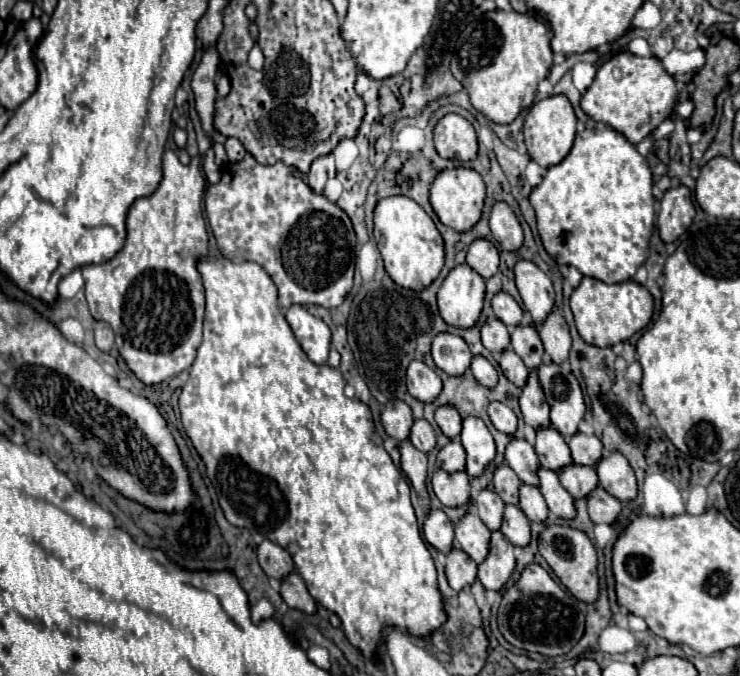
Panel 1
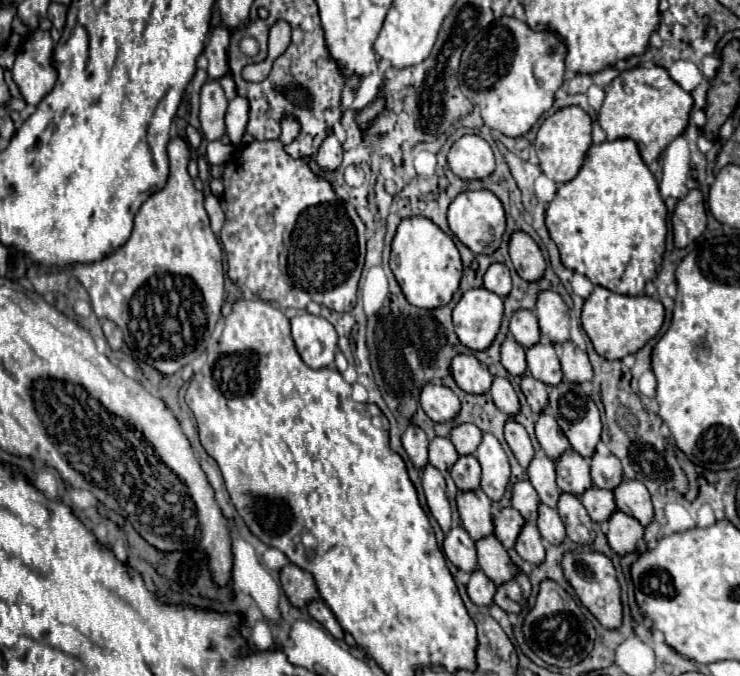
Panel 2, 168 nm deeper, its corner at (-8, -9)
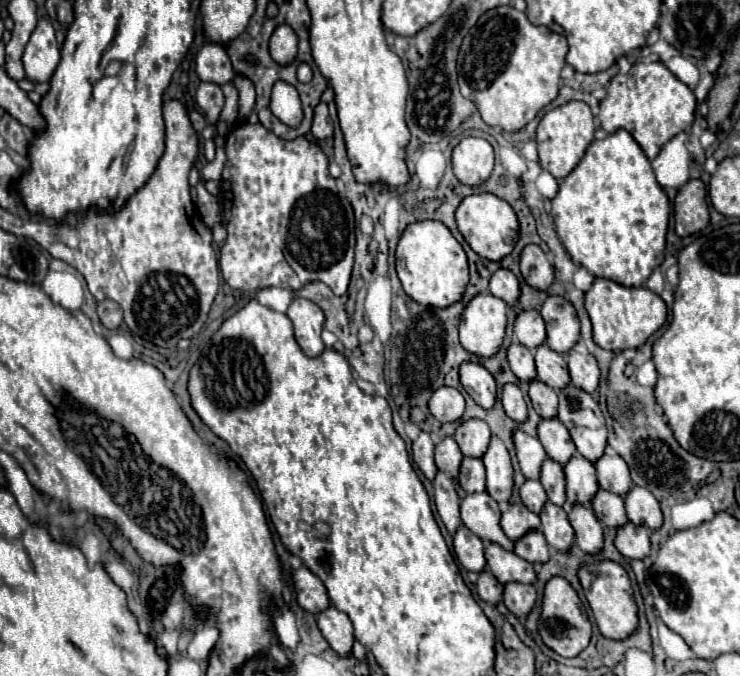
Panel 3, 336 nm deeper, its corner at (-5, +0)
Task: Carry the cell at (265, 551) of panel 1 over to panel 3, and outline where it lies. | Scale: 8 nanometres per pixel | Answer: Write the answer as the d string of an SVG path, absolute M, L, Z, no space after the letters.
M306 567L294 571L294 585L296 585L296 591L298 591L298 603L300 603L302 609L306 609L306 611L316 615L316 613L320 613L320 611L330 607L326 587Z

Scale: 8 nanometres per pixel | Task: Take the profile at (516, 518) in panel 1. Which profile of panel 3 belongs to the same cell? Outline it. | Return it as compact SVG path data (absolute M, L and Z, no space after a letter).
M530 531L522 539L518 539L514 553L530 563L546 563L550 559L548 543L540 531Z

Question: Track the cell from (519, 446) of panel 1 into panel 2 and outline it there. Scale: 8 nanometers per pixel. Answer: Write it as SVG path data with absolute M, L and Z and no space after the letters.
M535 456L527 466L527 478L539 494L539 500L555 508L559 500L559 488L555 484L555 462L547 456Z

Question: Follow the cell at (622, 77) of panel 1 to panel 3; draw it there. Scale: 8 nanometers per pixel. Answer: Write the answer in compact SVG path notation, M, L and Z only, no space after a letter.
M636 63L634 75L618 73L608 87L606 99L600 103L600 125L606 133L626 129L638 141L646 157L652 161L664 143L674 135L690 129L694 123L696 97L676 75L672 75L662 63Z

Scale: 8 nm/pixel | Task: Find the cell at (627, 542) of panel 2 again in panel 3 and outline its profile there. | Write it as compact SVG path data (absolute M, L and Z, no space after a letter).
M626 523L618 529L616 547L626 559L644 559L650 555L650 533L646 527Z

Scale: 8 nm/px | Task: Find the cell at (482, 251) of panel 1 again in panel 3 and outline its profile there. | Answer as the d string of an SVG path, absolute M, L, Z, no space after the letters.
M498 269L490 279L490 293L502 299L508 307L514 307L520 299L520 285L516 275L508 269Z

